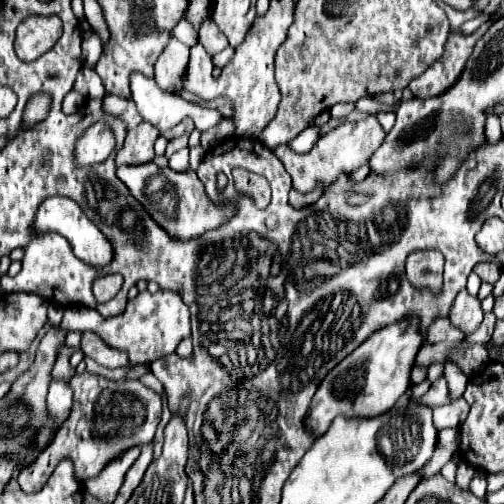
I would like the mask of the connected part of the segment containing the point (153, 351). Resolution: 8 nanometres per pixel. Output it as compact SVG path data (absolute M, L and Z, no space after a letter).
M149 291L139 293L131 299L123 313L113 317L103 317L95 309L85 305L67 305L61 325L67 331L93 331L97 333L109 347L127 353L131 365L149 365L165 355L171 355L179 341L191 337L191 323L189 323L189 309L173 291L159 291L151 295Z

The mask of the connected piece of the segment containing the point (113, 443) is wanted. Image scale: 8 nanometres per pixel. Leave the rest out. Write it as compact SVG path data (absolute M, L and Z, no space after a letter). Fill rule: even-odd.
M91 373L71 377L69 387L73 391L73 411L61 425L65 429L57 431L53 443L41 451L41 455L51 453L57 461L71 457L75 461L75 475L79 481L97 477L127 449L153 441L155 427L161 419L161 397L153 389L143 387L135 379L115 385L115 381Z

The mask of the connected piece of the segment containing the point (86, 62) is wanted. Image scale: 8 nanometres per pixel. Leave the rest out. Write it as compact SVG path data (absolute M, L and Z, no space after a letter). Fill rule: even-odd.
M97 33L91 39L85 39L83 41L83 67L93 69L95 63L99 61L99 57L101 57L101 51L103 51L103 47L101 47Z

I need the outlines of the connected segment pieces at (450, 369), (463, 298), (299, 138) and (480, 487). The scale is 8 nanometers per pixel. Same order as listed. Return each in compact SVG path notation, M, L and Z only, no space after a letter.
M449 361L447 367L445 367L445 379L447 379L447 383L449 383L451 397L453 397L453 399L459 399L459 397L463 395L463 389L465 389L467 381L469 381L467 373L465 373L457 363Z
M465 289L463 293L457 295L453 307L451 307L451 315L449 315L451 323L461 329L465 335L473 333L479 329L479 325L483 323L483 309L481 309L481 301L477 297L471 297Z
M313 125L302 131L290 143L289 147L298 153L304 153L313 147L315 141L321 136L319 126Z
M476 476L471 485L469 486L470 491L477 497L483 498L487 492L487 481L484 476Z

